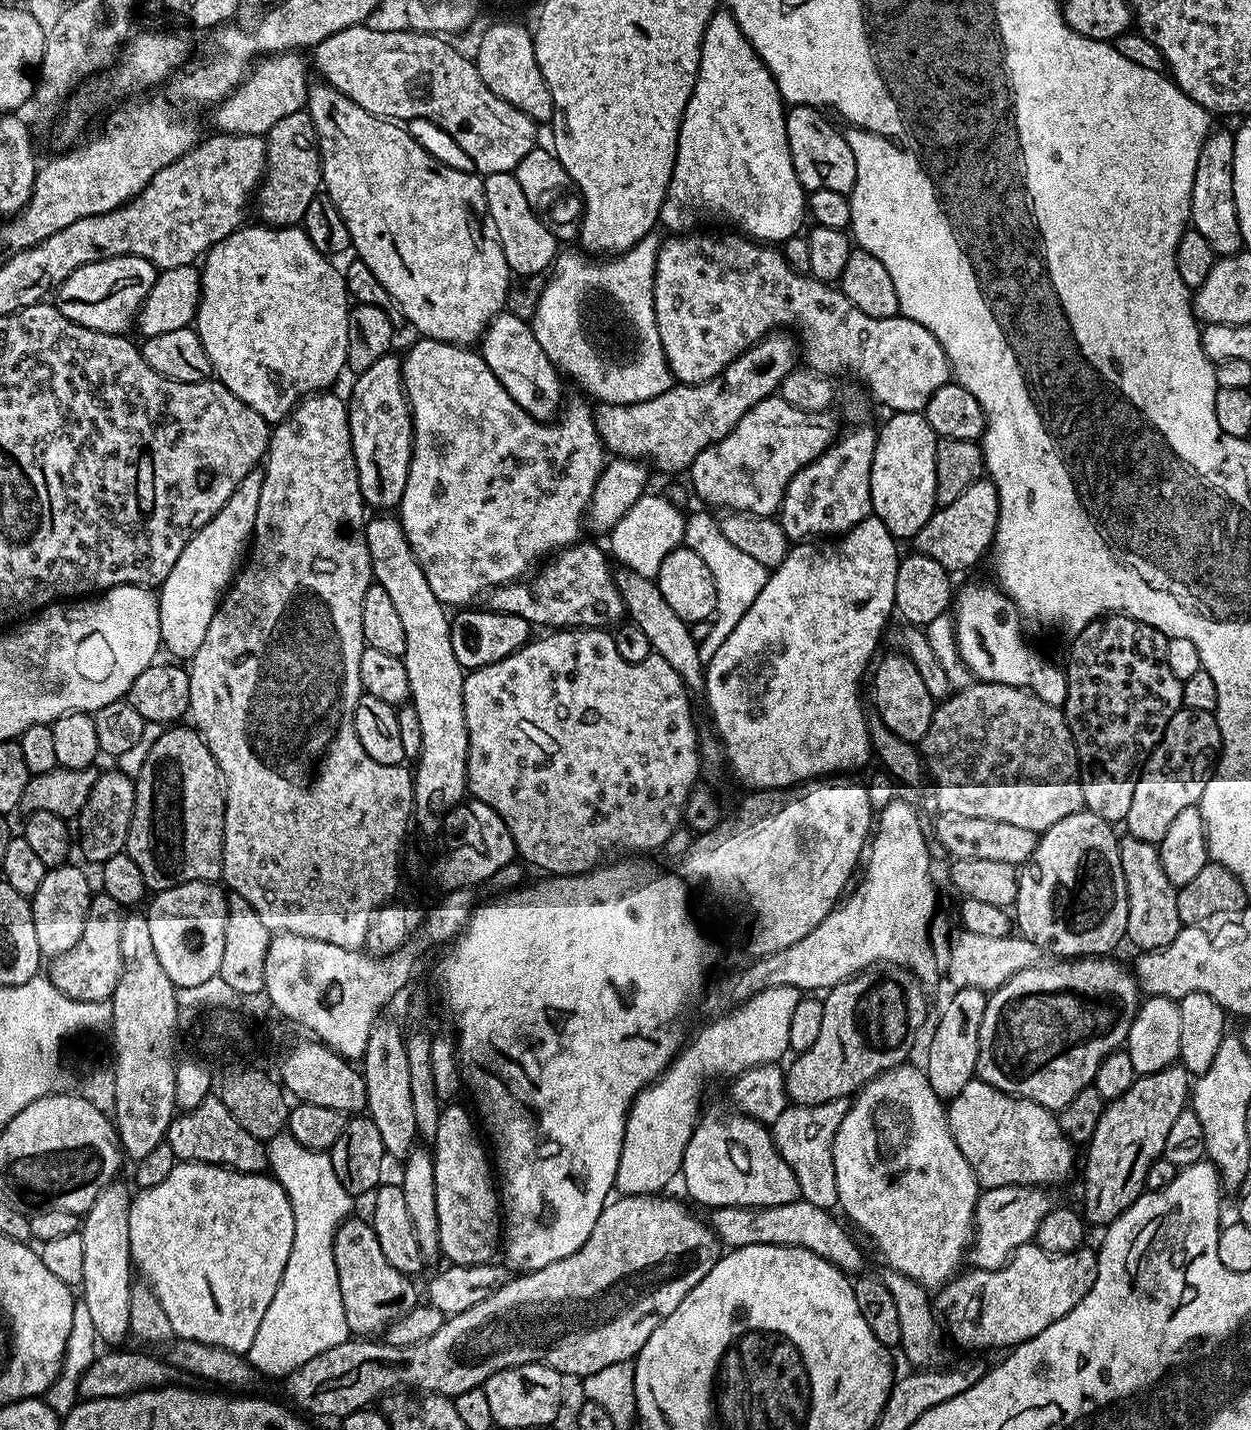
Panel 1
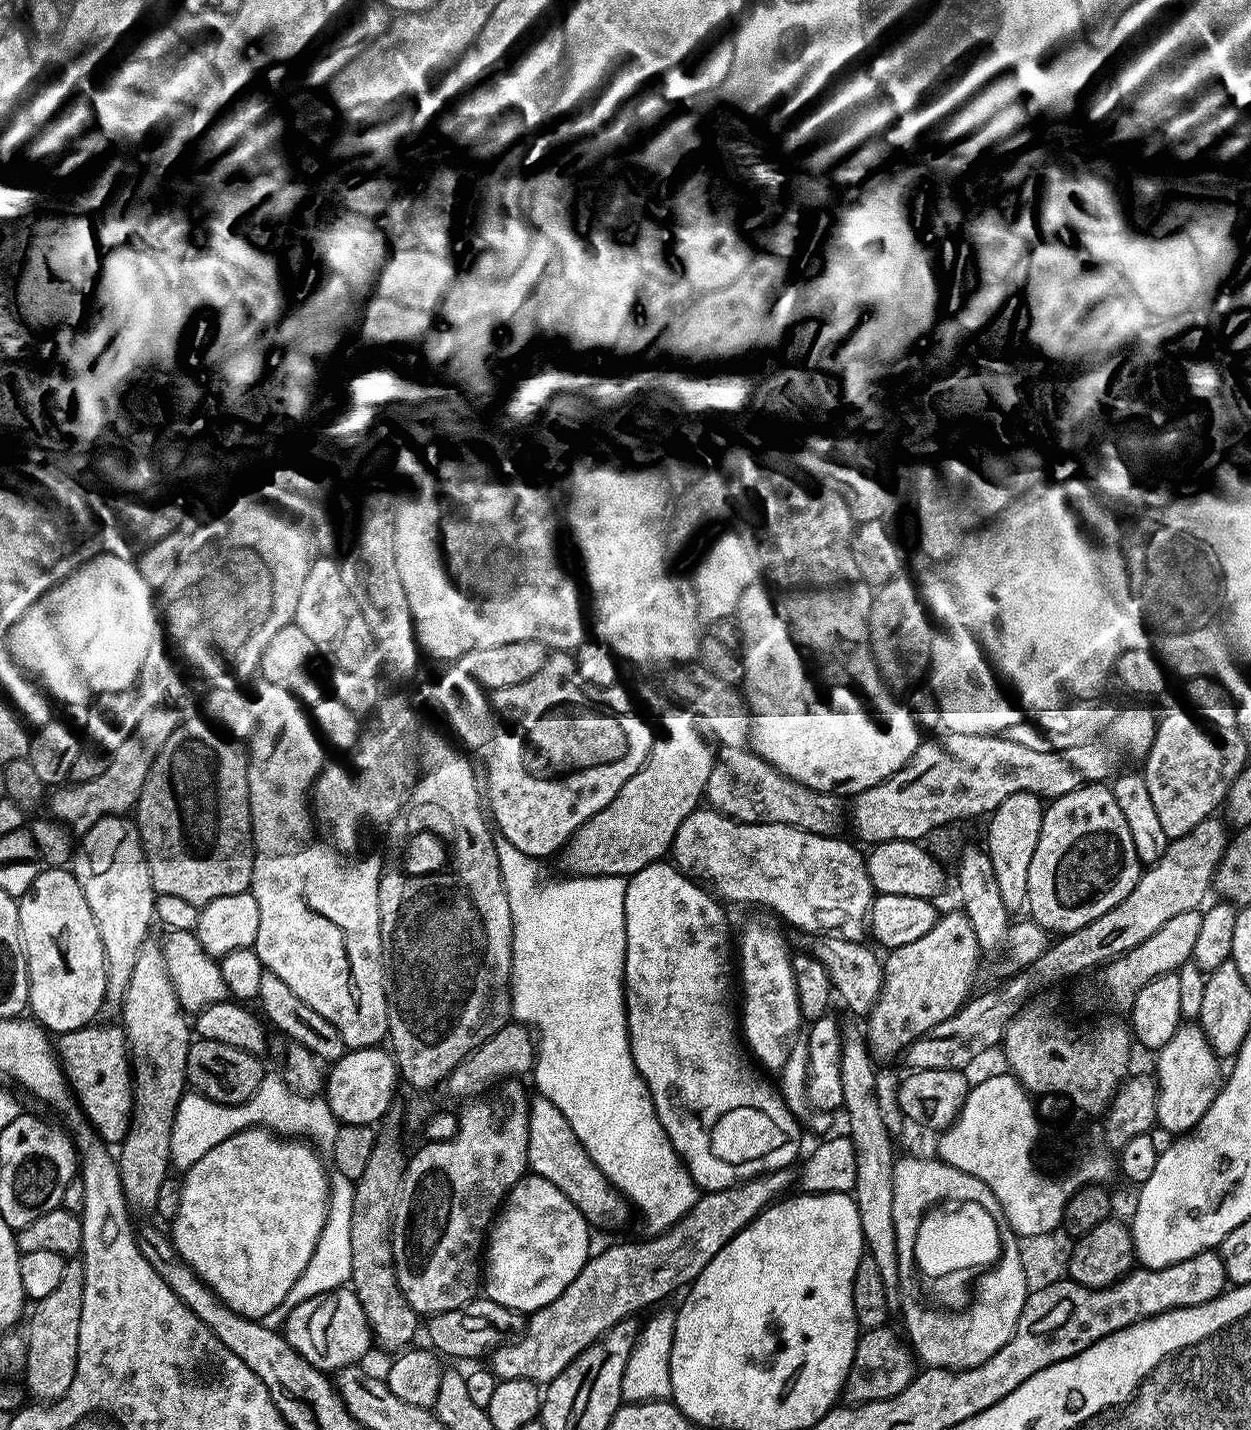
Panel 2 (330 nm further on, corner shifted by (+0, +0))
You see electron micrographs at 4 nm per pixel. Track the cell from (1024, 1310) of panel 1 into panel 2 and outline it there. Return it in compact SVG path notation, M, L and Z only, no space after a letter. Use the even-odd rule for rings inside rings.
M888 1326L869 1328L857 1339L854 1362L848 1371L842 1393L843 1399L849 1405L869 1404L886 1398L894 1398L912 1383L914 1379L913 1353L909 1345L903 1339L900 1341L890 1329L891 1327Z

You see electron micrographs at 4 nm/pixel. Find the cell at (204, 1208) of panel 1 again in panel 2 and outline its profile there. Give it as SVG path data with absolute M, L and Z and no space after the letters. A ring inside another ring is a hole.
M248 1128L244 1132L234 1134L226 1138L226 1142L218 1142L214 1150L206 1150L194 1166L190 1166L183 1173L181 1183L181 1202L178 1205L177 1214L170 1221L170 1239L176 1248L176 1253L184 1259L185 1264L189 1264L194 1270L194 1274L203 1284L208 1284L210 1290L219 1300L226 1302L230 1310L242 1314L251 1320L263 1321L270 1313L279 1306L290 1293L294 1282L306 1270L310 1262L310 1254L314 1254L314 1246L324 1229L324 1223L328 1217L328 1189L330 1187L330 1172L320 1161L321 1153L317 1151L311 1143L300 1138L281 1138L275 1132L269 1132L267 1128Z

